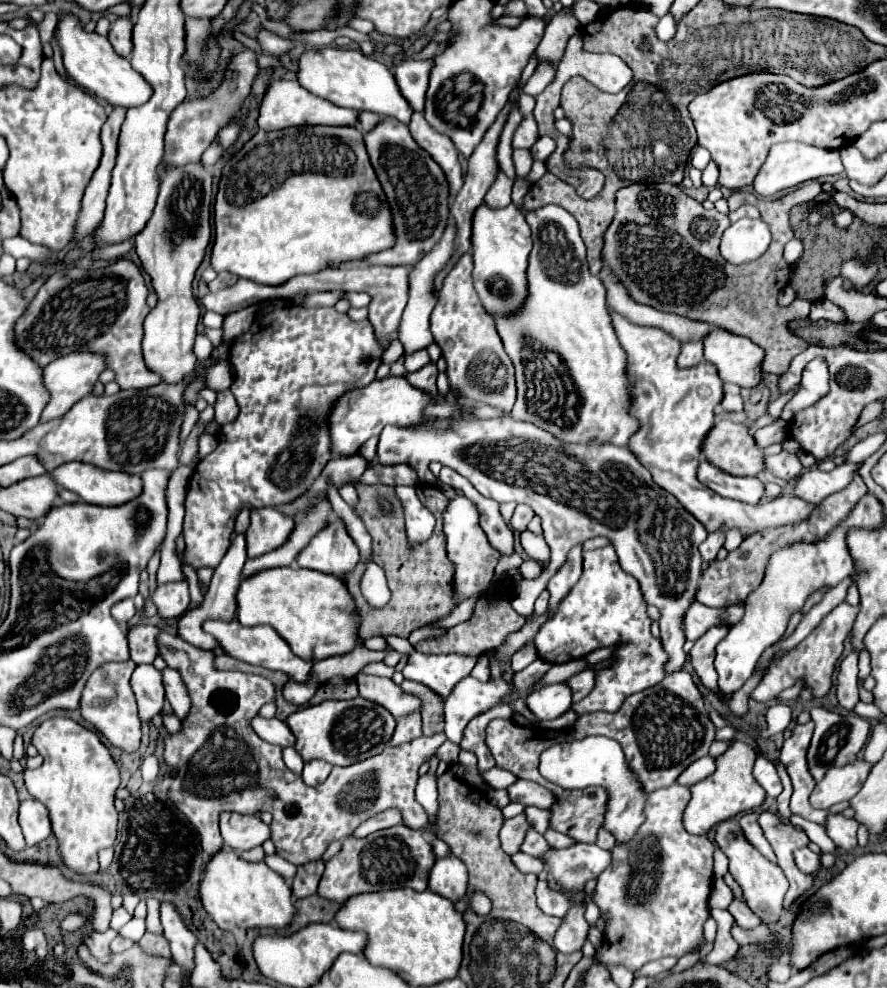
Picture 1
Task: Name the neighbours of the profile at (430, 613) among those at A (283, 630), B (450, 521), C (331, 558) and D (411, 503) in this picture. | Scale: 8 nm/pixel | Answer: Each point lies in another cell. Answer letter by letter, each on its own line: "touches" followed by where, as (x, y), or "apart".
A: touches (357, 608)
B: touches (447, 553)
C: touches (353, 568)
D: touches (405, 521)

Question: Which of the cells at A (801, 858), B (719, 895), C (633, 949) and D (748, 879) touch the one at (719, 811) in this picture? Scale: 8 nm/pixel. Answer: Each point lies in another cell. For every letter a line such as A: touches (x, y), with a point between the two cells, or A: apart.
A: apart
B: apart
C: touches (682, 818)
D: touches (726, 820)

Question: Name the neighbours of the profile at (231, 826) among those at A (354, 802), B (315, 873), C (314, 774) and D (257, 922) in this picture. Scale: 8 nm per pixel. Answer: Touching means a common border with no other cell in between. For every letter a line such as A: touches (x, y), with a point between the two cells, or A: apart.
A: touches (230, 812)
B: apart
C: apart
D: touches (232, 848)

